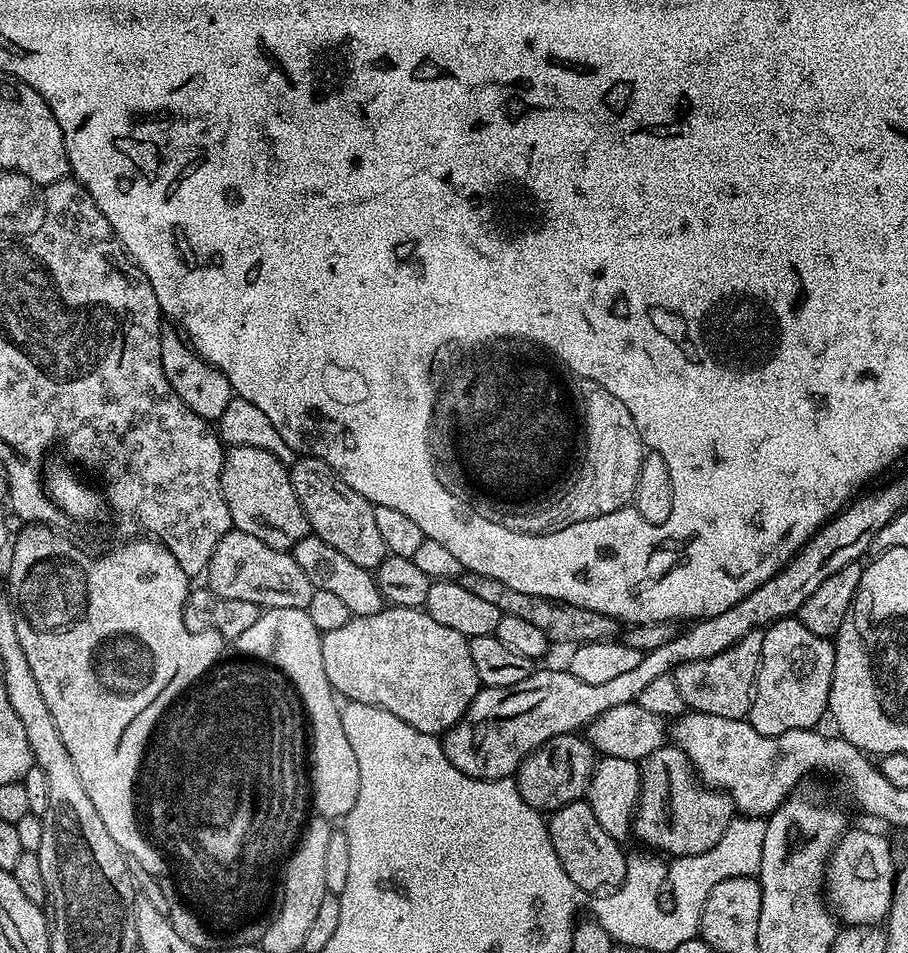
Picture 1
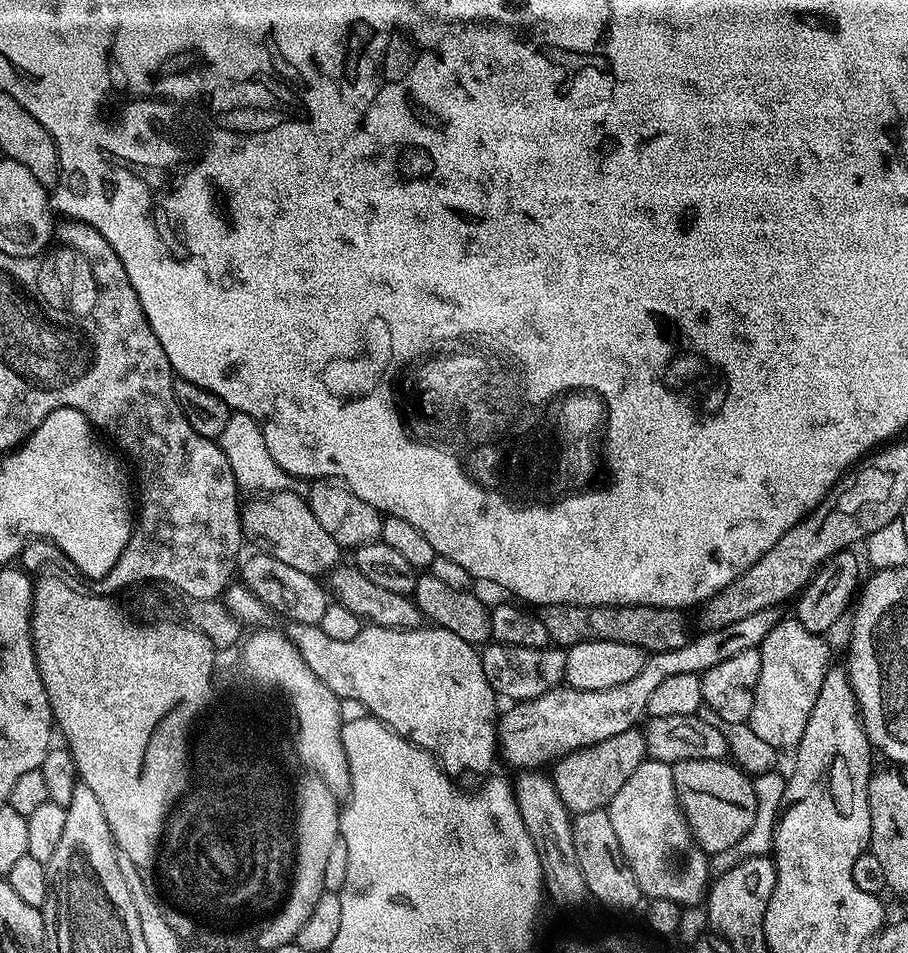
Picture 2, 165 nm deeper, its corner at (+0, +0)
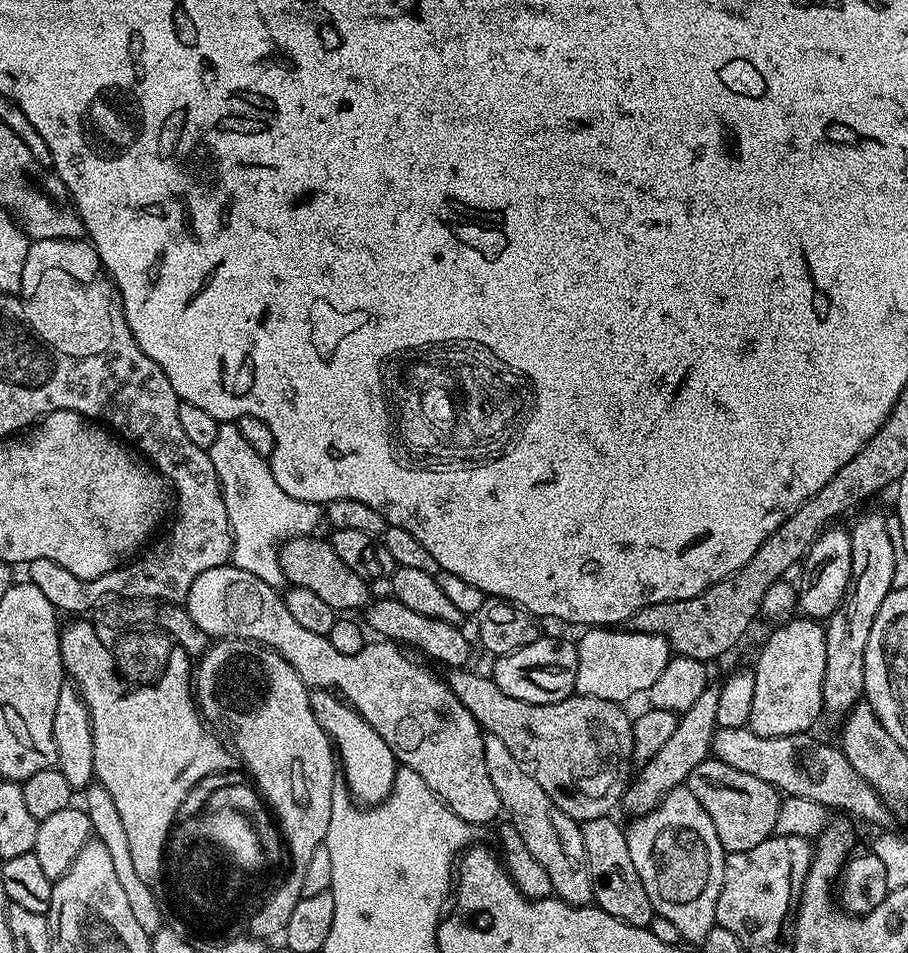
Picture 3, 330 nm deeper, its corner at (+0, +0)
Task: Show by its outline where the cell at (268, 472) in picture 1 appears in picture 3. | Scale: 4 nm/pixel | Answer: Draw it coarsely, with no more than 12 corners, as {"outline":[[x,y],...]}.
{"outline":[[319,535],[280,545],[280,569],[348,614],[369,585]]}

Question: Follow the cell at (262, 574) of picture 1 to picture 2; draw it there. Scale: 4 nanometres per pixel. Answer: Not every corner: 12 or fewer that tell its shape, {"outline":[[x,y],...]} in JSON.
{"outline":[[266,552],[238,576],[292,624],[319,625],[327,587]]}

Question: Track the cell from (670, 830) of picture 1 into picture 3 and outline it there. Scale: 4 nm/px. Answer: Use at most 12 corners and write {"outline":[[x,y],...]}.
{"outline":[[709,758],[686,787],[725,853],[775,833],[782,796]]}

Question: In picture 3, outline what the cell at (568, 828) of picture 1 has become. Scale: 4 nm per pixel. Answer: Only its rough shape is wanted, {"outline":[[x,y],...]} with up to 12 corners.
{"outline":[[611,815],[580,824],[595,907],[635,928],[650,894]]}

